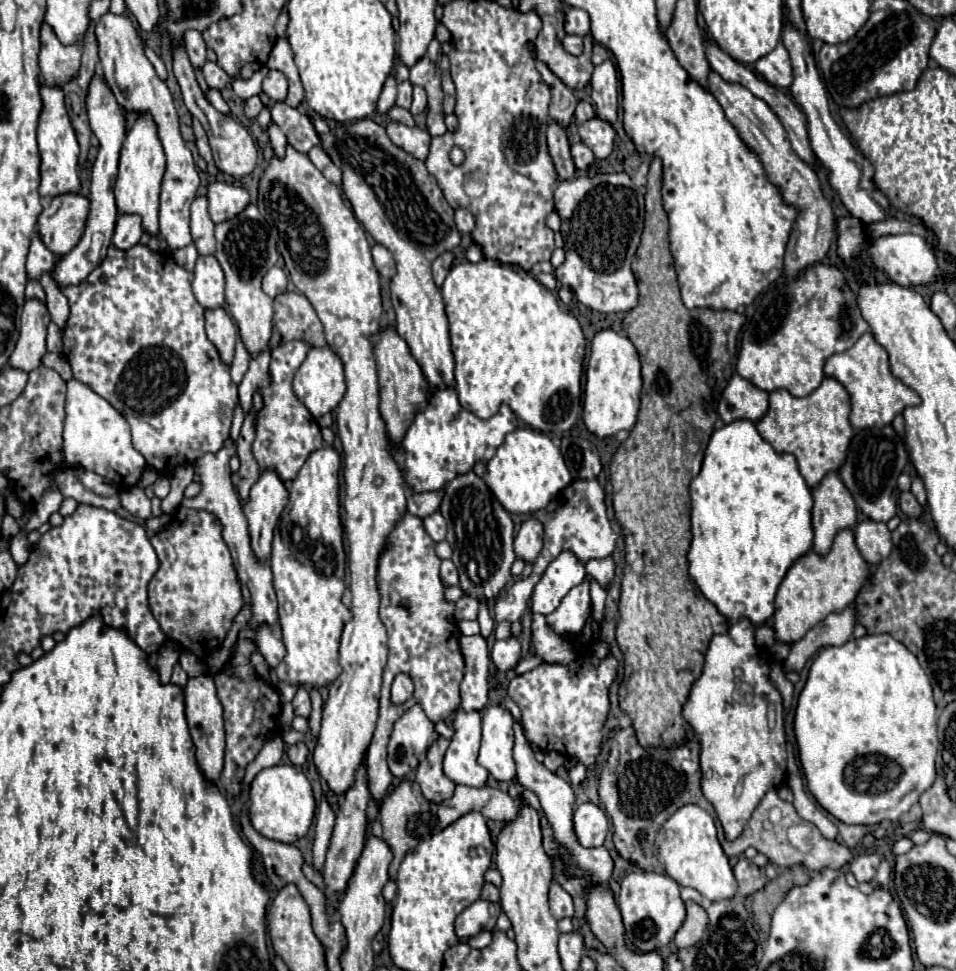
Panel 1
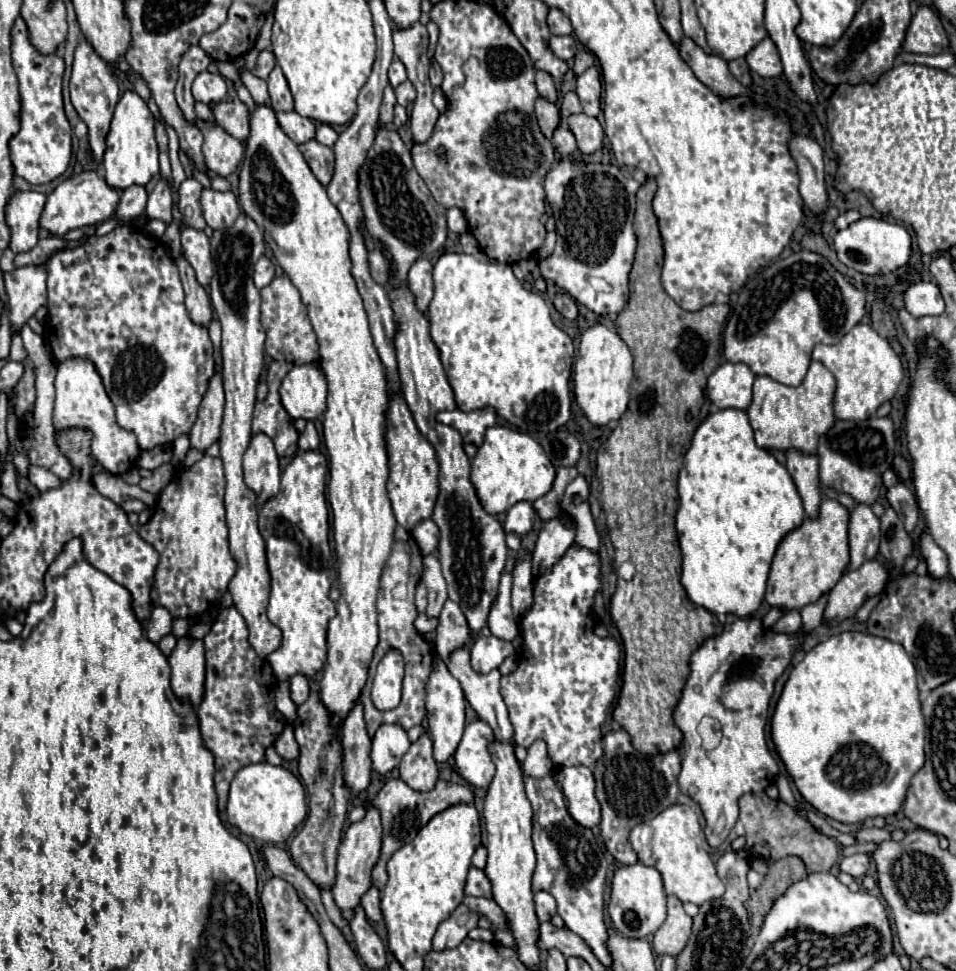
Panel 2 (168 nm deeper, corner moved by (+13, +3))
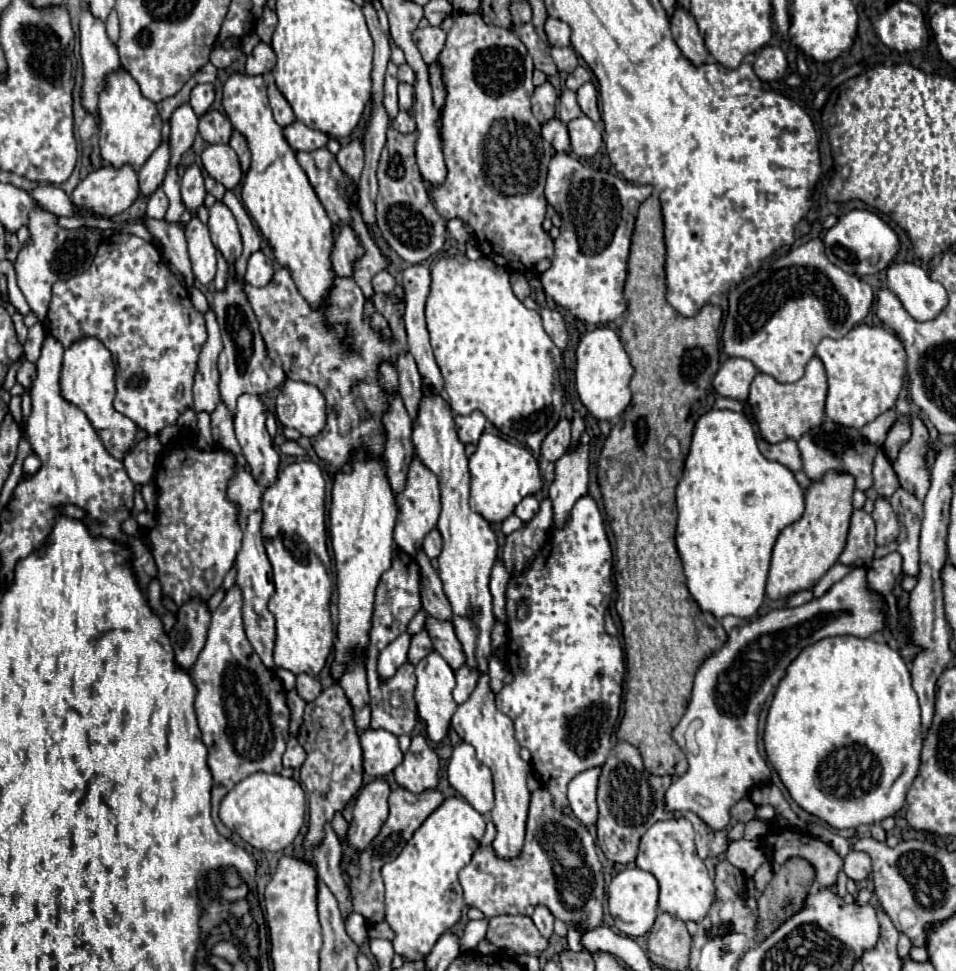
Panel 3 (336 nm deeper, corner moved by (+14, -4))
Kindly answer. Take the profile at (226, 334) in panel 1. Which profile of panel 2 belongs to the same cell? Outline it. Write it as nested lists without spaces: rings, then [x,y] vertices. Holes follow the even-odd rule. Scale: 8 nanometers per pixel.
[[[185,257],[177,259],[177,267],[181,273],[181,283],[185,289],[185,307],[191,321],[195,325],[209,327],[209,323],[213,321],[213,307],[211,307],[207,291],[195,281],[195,273],[191,265],[185,261]]]

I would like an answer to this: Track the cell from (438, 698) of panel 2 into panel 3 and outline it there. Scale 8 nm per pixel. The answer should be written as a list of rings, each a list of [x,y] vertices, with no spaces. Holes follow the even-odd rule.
[[[430,652],[426,658],[422,658],[422,662],[418,662],[416,666],[416,708],[418,708],[418,716],[426,722],[428,736],[434,742],[440,742],[450,730],[450,718],[456,710],[456,702],[452,698],[454,684],[456,684],[454,670],[448,666],[448,662],[438,652]]]

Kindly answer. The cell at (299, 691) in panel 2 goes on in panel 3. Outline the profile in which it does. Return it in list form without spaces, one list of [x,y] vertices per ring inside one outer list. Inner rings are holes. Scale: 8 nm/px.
[[[298,674],[296,692],[298,692],[306,702],[312,702],[312,700],[322,692],[322,686],[320,686],[318,678],[308,676],[308,674]]]

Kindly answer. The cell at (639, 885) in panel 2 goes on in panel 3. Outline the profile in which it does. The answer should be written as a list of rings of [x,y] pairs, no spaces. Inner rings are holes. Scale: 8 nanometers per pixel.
[[[638,866],[624,868],[608,884],[608,910],[614,918],[614,924],[626,936],[636,938],[636,936],[646,934],[652,928],[652,924],[656,920],[656,910],[658,910],[658,882],[656,882],[656,878],[650,872],[640,870]]]

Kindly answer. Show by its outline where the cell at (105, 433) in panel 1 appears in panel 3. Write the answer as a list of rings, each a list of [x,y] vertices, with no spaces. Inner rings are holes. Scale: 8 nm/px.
[[[94,336],[80,338],[78,342],[72,342],[64,352],[64,364],[62,364],[62,376],[60,376],[62,396],[76,404],[82,412],[86,412],[92,426],[98,430],[98,436],[104,444],[104,448],[118,460],[124,460],[124,454],[134,444],[136,436],[136,424],[130,422],[124,414],[118,414],[114,410],[114,362],[110,350]]]

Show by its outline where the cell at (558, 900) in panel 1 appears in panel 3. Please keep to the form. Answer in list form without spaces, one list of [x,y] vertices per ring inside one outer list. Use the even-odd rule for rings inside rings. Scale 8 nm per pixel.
[[[536,906],[534,914],[532,914],[532,920],[536,924],[536,928],[540,930],[540,934],[550,940],[550,936],[554,934],[554,916],[550,914],[550,910],[546,906]]]

